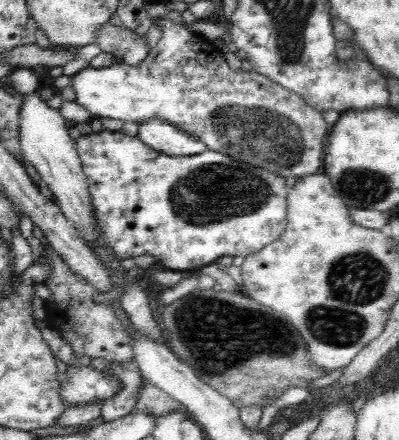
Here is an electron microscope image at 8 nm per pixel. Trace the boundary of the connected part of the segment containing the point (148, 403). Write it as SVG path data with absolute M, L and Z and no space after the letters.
M140 372L140 388L136 404L134 404L133 412L148 413L150 417L160 417L163 414L168 414L175 409L184 408L178 402L175 402L170 395L166 394L158 387L150 382Z

